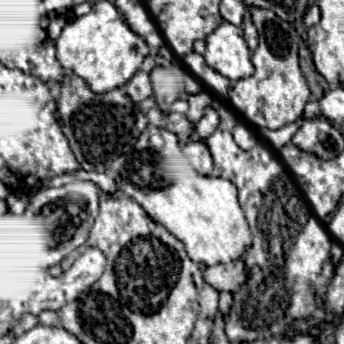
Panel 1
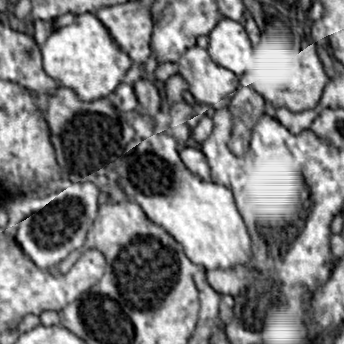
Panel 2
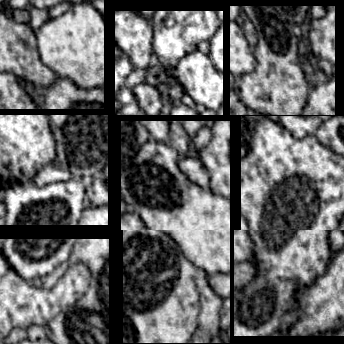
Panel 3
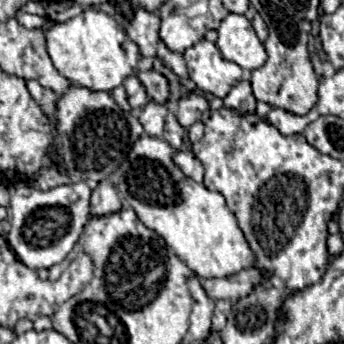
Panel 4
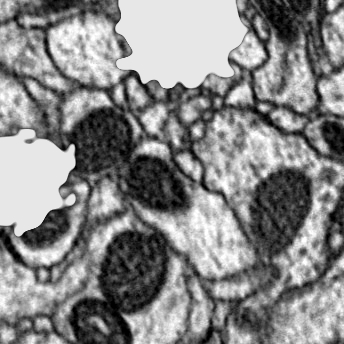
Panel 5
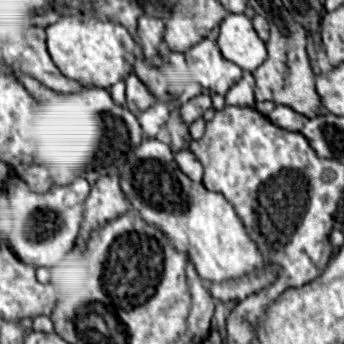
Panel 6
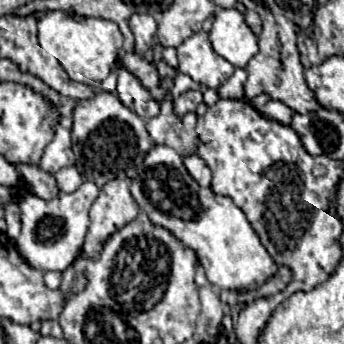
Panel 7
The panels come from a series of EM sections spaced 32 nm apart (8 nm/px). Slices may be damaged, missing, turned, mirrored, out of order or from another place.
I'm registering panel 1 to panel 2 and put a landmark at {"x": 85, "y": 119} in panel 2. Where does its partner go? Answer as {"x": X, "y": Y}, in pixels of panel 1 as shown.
{"x": 97, "y": 110}

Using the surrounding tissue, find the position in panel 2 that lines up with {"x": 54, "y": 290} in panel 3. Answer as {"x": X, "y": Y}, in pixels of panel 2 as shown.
{"x": 67, "y": 276}

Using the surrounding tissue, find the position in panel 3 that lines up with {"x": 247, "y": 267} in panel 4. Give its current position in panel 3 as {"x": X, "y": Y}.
{"x": 251, "y": 258}

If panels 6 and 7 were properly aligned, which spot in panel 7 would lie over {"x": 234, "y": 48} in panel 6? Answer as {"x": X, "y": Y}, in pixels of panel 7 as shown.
{"x": 225, "y": 43}

